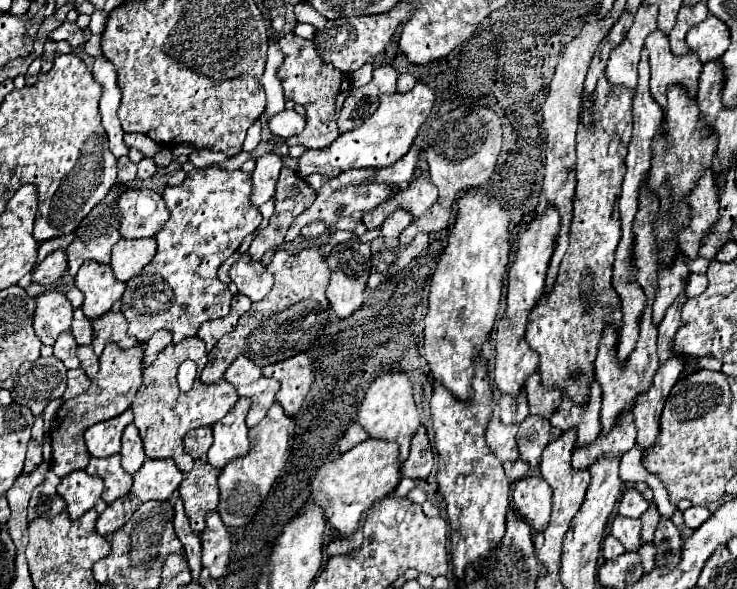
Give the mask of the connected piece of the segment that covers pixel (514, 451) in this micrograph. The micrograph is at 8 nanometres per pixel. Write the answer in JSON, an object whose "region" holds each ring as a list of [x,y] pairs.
{"region":[[[492,418],[486,430],[486,442],[488,448],[500,458],[506,460],[518,460],[518,446],[516,446],[516,430],[518,426],[504,426],[500,418]]]}

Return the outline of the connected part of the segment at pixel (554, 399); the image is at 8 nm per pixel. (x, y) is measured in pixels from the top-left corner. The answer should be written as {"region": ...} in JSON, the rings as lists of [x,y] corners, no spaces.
{"region":[[[538,374],[528,378],[528,382],[524,384],[524,390],[528,394],[530,414],[540,416],[540,418],[550,418],[562,402],[562,394],[556,394],[556,390],[544,390]]]}

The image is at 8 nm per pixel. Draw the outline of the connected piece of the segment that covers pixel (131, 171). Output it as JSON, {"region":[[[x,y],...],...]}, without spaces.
{"region":[[[128,156],[118,158],[118,182],[126,184],[136,178],[136,164],[128,160]]]}

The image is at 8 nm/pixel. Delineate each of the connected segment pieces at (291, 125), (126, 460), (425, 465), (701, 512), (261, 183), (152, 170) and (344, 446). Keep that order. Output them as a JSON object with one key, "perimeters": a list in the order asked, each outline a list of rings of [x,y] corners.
{"perimeters":[[[[282,110],[276,118],[272,118],[272,122],[268,122],[268,126],[276,138],[290,138],[304,130],[304,116],[296,110]]],[[[130,424],[130,426],[124,430],[120,456],[122,456],[122,468],[124,468],[128,474],[136,474],[136,472],[142,468],[144,460],[146,460],[146,454],[144,454],[144,450],[142,450],[142,438],[140,438],[140,432],[136,430],[134,424]]],[[[418,426],[414,438],[412,438],[412,446],[410,446],[410,456],[406,462],[402,462],[400,474],[412,480],[422,480],[430,474],[434,466],[434,456],[432,456],[432,448],[426,436],[424,426]]],[[[690,506],[684,510],[684,522],[688,528],[698,528],[708,516],[710,516],[710,510],[706,506]]],[[[264,154],[256,160],[256,170],[252,172],[252,184],[254,184],[252,204],[256,208],[274,196],[280,168],[282,168],[282,160],[278,154]]],[[[142,158],[138,162],[138,178],[152,178],[156,174],[156,162],[152,158]]],[[[358,422],[352,424],[352,426],[344,432],[344,436],[342,436],[342,440],[340,440],[340,452],[342,452],[342,454],[348,452],[350,448],[354,448],[354,446],[360,444],[360,442],[364,442],[366,438],[368,438],[368,434],[364,432],[364,428],[360,428]]]]}

